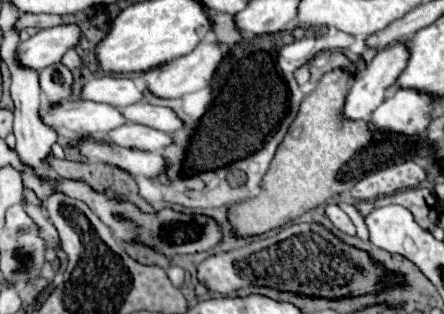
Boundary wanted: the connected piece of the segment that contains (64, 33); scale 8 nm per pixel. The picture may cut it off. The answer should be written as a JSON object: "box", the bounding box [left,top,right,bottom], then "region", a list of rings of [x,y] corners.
{"box":[21,24,83,72],"region":[[[59,24],[39,30],[35,36],[21,44],[21,64],[39,72],[49,64],[59,62],[69,48],[79,46],[81,36],[83,32],[79,24]]]}

